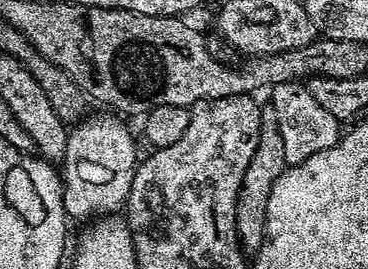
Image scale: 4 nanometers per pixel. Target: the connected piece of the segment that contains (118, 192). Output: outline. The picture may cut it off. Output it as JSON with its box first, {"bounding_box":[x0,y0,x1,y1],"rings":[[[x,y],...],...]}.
{"bounding_box":[60,115,140,219],"rings":[[[114,115],[106,116],[110,117],[87,116],[69,130],[66,138],[66,156],[64,158],[66,170],[63,168],[60,173],[62,202],[66,208],[67,218],[90,217],[86,219],[98,219],[103,215],[113,214],[125,206],[126,197],[130,194],[134,171],[140,160],[140,153],[134,150],[134,141],[130,138],[129,131],[117,121],[119,118]]]}

